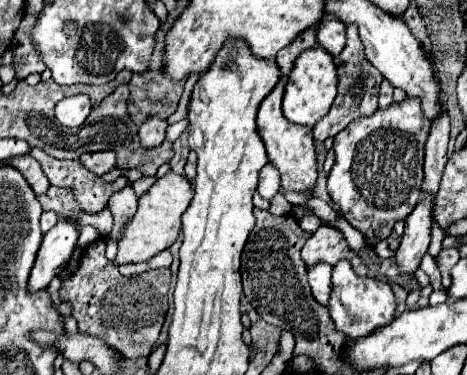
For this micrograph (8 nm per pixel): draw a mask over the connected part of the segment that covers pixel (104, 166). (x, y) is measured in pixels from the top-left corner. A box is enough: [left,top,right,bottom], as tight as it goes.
[81,150,117,176]

